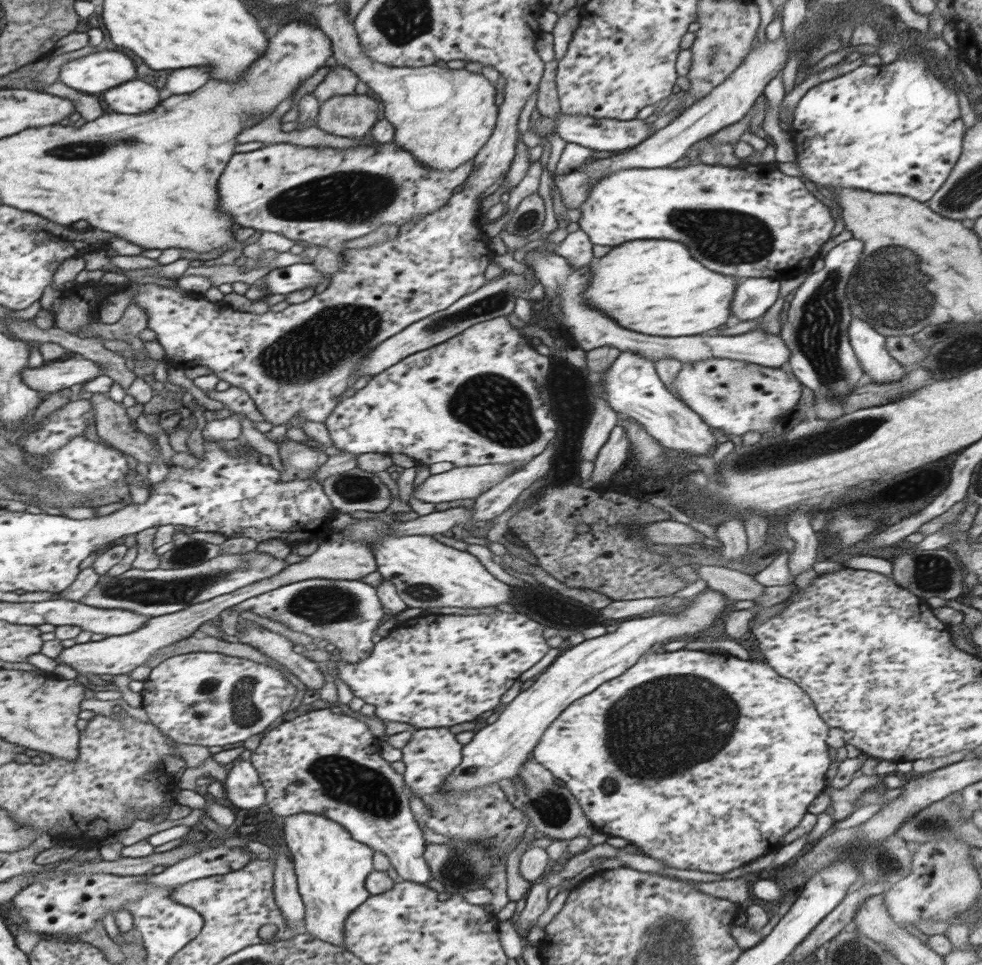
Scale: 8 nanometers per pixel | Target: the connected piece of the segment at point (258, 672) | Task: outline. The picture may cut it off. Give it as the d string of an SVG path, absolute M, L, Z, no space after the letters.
M188 652L188 654L178 654L178 656L172 656L162 660L161 664L158 664L151 670L151 674L148 675L144 689L141 690L143 696L142 707L146 711L150 722L154 723L162 734L170 736L176 743L184 744L197 744L204 746L224 746L224 744L234 744L234 742L240 742L240 740L246 740L254 734L262 734L262 730L266 730L276 718L284 716L285 712L289 710L294 698L297 694L297 687L294 686L281 672L265 664L258 664L247 658L238 658L235 656L226 656L217 652Z

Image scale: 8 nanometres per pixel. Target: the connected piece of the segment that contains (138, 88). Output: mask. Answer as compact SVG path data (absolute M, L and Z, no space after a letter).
M139 79L129 80L128 84L120 84L102 94L100 100L108 104L107 111L127 115L148 112L163 100L158 87Z

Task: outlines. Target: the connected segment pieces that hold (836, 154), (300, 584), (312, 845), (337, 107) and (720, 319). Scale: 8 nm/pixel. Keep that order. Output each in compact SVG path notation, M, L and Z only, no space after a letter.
M919 48L915 50L914 55L915 58L903 58L902 55L899 55L897 60L884 66L861 65L856 70L848 72L848 74L843 74L838 78L833 78L832 80L827 80L813 86L796 103L790 135L797 151L798 159L795 163L806 180L810 180L814 185L823 186L828 190L848 188L875 194L889 193L890 195L906 196L922 202L930 200L942 187L942 184L945 184L951 170L960 158L966 126L960 119L958 96L931 72L927 61L920 58Z
M314 578L300 580L275 588L270 592L254 596L244 602L232 606L239 614L251 610L262 617L278 621L296 632L304 632L312 638L329 640L336 646L336 658L357 664L358 660L366 660L373 651L374 631L389 617L389 611L382 606L377 595L377 588L360 580L328 580Z
M302 812L282 819L283 848L292 854L298 893L305 907L304 932L329 944L344 947L346 918L371 896L365 883L374 871L374 851L354 840L341 824L326 816Z
M372 94L338 95L324 101L320 105L316 125L328 134L344 136L344 138L362 139L378 122L378 101L372 99Z
M634 239L613 247L602 258L593 258L590 265L592 284L584 292L584 301L602 308L608 317L618 320L618 324L622 324L624 328L648 336L689 338L706 334L708 330L714 330L722 324L732 323L730 304L739 278L704 268L692 258L689 248L678 240Z

